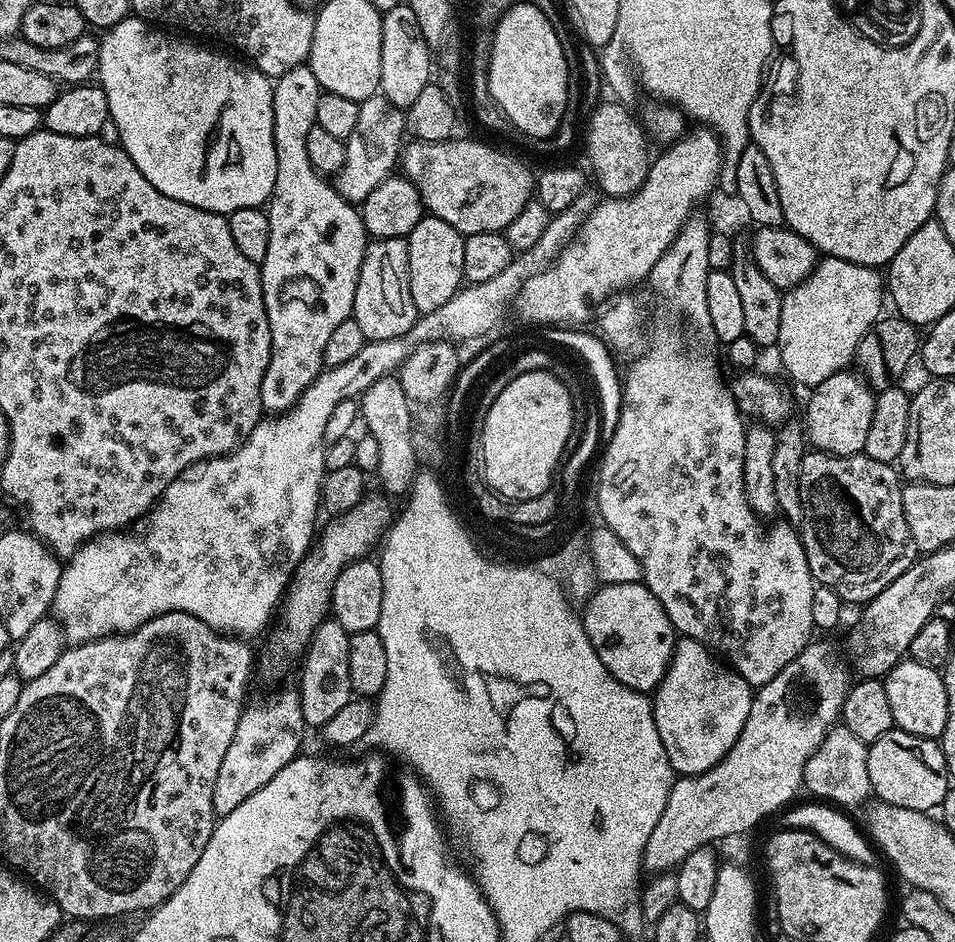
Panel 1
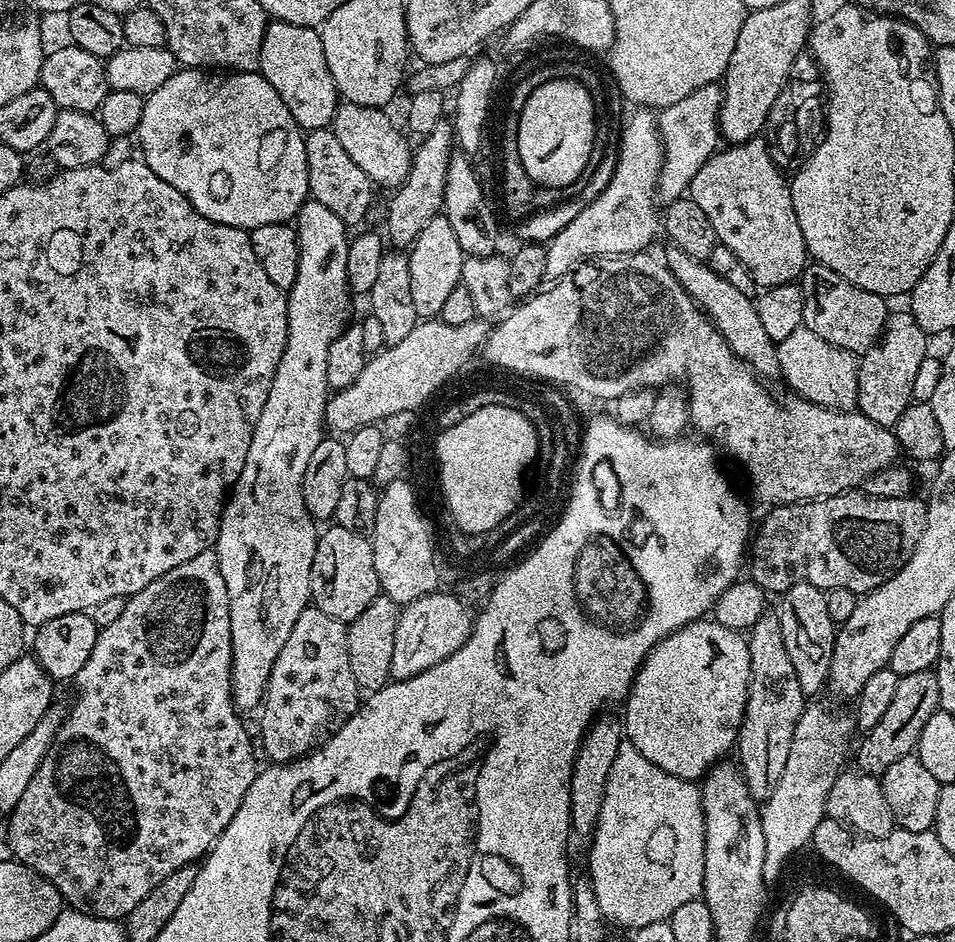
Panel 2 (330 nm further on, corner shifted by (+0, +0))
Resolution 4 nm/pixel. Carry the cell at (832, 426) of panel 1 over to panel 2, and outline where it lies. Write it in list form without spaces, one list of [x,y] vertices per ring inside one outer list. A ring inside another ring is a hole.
[[[893,311],[889,315],[875,346],[870,351],[863,353],[858,360],[856,408],[863,416],[870,418],[870,422],[878,422],[884,428],[895,426],[902,410],[906,410],[908,405],[913,403],[914,378],[918,378],[918,366],[922,366],[925,356],[929,355],[930,352],[930,348],[928,348],[929,333],[924,332],[922,326],[918,326],[918,322],[914,322],[911,311],[903,311]]]

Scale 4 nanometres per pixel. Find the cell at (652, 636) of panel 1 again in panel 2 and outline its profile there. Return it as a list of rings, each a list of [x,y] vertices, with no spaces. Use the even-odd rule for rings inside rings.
[[[701,618],[693,620],[691,624],[683,624],[675,628],[668,636],[661,638],[653,648],[648,651],[648,656],[640,663],[636,676],[632,679],[632,686],[628,690],[622,707],[622,732],[627,743],[632,744],[642,754],[642,758],[650,758],[654,766],[666,770],[668,774],[674,774],[683,780],[699,781],[704,773],[721,759],[726,748],[731,749],[736,742],[736,734],[740,731],[740,723],[744,717],[744,703],[748,697],[748,683],[750,682],[750,650],[748,641],[739,631],[722,626],[713,618]]]

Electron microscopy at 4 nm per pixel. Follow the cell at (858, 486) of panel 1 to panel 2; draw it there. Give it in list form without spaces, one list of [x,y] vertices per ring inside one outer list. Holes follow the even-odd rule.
[[[849,490],[839,492],[836,496],[821,496],[818,500],[800,500],[796,504],[777,504],[771,509],[772,512],[760,524],[760,529],[755,529],[750,540],[750,568],[752,573],[750,579],[765,593],[779,594],[784,592],[792,584],[813,584],[825,590],[829,588],[845,588],[857,594],[867,594],[873,592],[882,582],[886,582],[893,574],[905,564],[914,550],[918,546],[918,538],[922,538],[922,530],[926,526],[927,503],[923,499],[916,500],[915,495],[903,496],[902,498],[882,498],[881,496],[869,496],[860,490]]]

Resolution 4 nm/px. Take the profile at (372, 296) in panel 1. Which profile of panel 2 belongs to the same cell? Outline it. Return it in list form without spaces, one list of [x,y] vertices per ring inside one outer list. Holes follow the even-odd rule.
[[[441,122],[415,145],[410,170],[399,188],[391,193],[392,201],[389,202],[388,213],[384,216],[388,223],[387,239],[391,243],[393,240],[397,249],[407,249],[418,238],[422,226],[427,226],[430,218],[441,215],[446,190],[446,166],[454,151],[453,144],[451,123]]]

